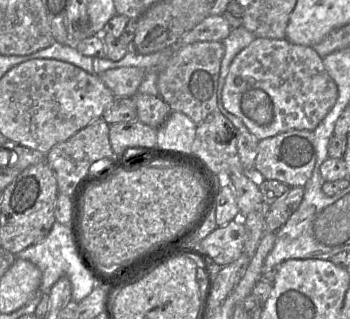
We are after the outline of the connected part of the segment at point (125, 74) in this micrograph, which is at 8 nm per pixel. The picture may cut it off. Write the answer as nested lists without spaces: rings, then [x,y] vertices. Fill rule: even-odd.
[[[117,67],[99,74],[99,78],[119,98],[132,98],[145,77],[146,71],[137,67]]]

